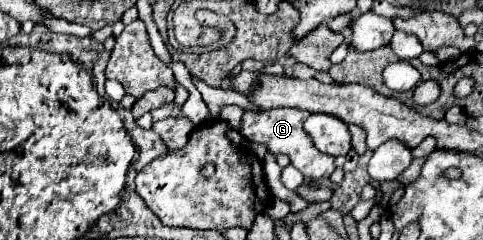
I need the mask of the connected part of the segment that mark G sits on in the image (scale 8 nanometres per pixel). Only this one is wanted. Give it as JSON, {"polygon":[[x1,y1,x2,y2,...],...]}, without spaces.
{"polygon":[[279,107,279,109,269,109,269,111,249,111,249,109,245,109,243,111,243,117,241,117,239,133,241,133,241,137,245,141,267,145,267,151,269,153,285,153,285,155,289,155,291,163,305,177,311,177,311,179,327,179,333,173,333,169,335,169,335,165,333,165,335,157,321,153,313,145,313,139,303,129,303,123,305,123,305,119,309,115,311,115,309,111,297,109,297,107]]}

